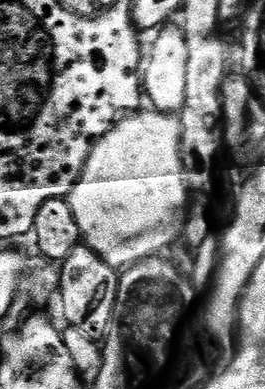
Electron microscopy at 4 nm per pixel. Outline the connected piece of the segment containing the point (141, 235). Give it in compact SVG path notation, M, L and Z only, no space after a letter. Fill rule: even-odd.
M147 107L120 117L114 127L95 143L82 175L71 189L69 200L77 218L80 238L90 249L97 251L105 263L112 265L116 271L122 271L146 257L162 254L163 248L174 237L176 240L184 216L183 208L187 205L187 193L189 186L187 174L183 172L178 116Z

